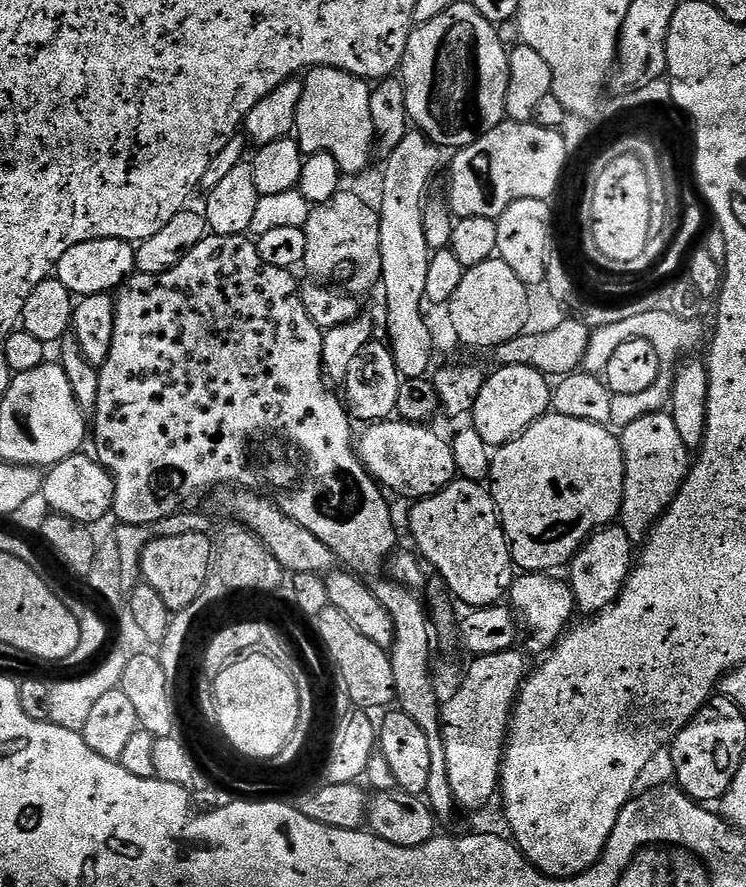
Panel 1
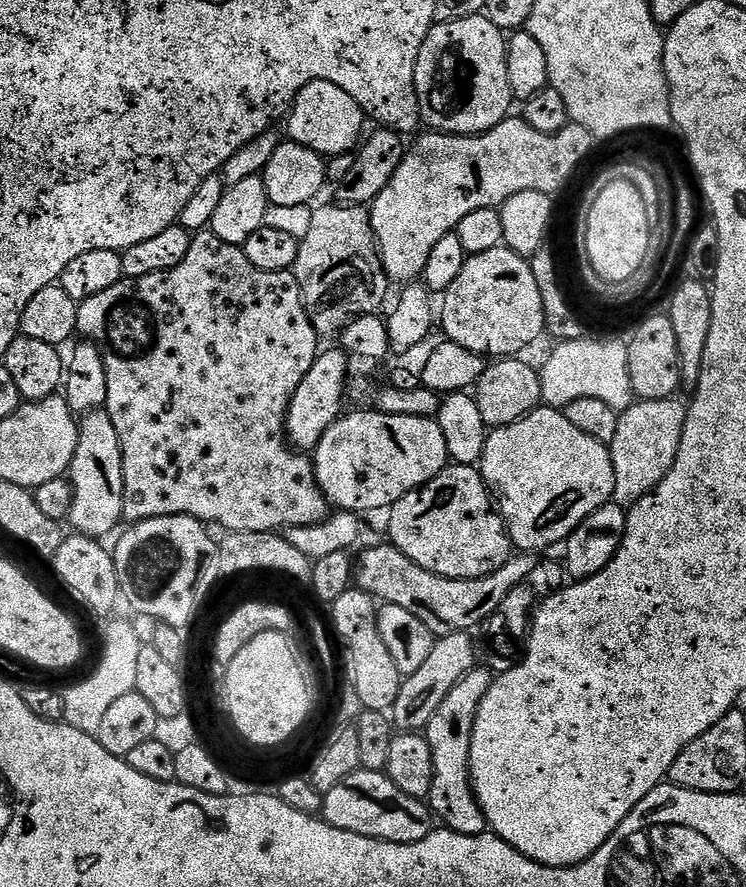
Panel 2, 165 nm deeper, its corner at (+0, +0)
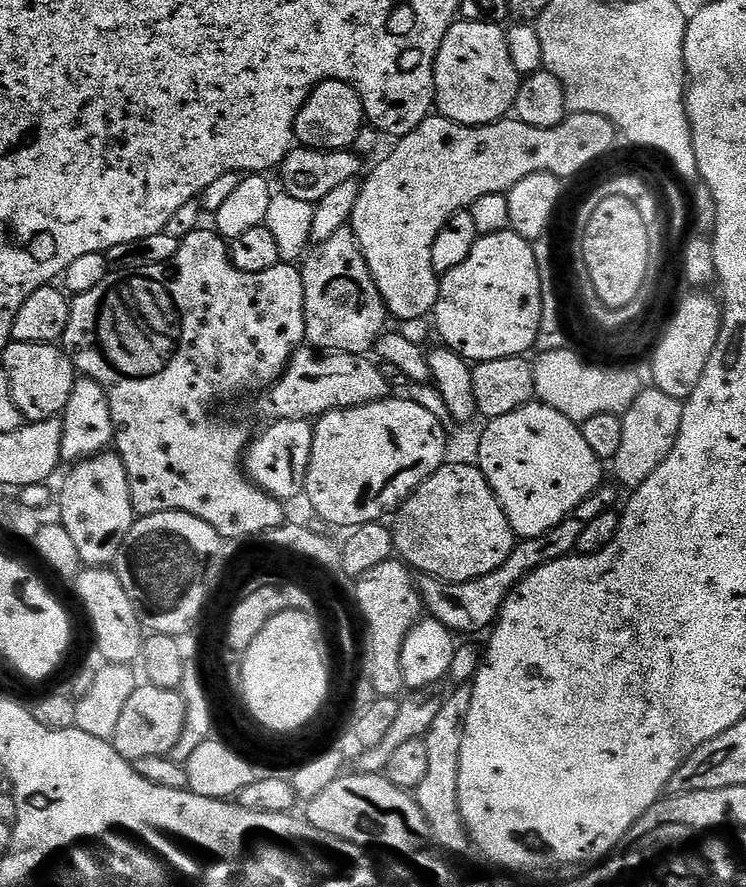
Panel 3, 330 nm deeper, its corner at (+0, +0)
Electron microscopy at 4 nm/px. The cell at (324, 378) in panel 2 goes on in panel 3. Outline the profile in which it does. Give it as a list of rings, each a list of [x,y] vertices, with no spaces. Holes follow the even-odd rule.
[[[278,420],[267,425],[269,428],[260,437],[249,443],[242,461],[245,473],[249,480],[260,491],[273,496],[275,500],[289,502],[296,495],[305,491],[308,482],[308,467],[310,466],[310,454],[312,453],[312,429],[313,425],[307,420]]]

